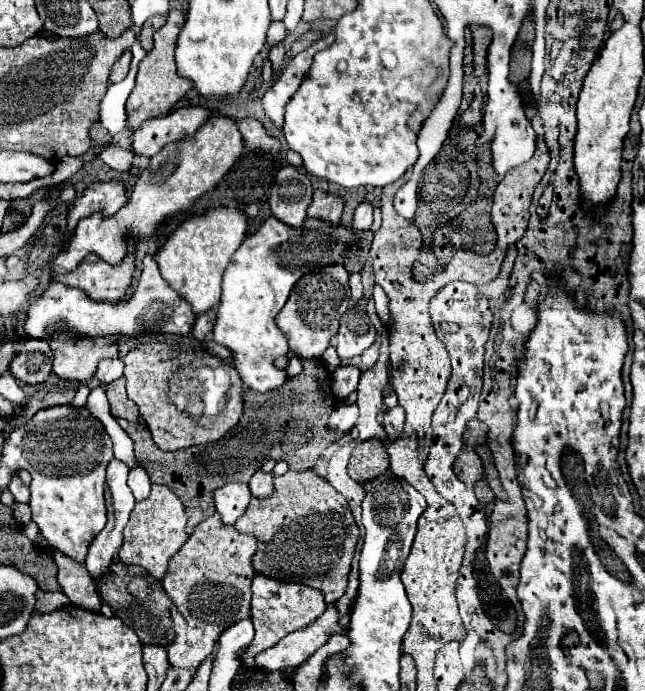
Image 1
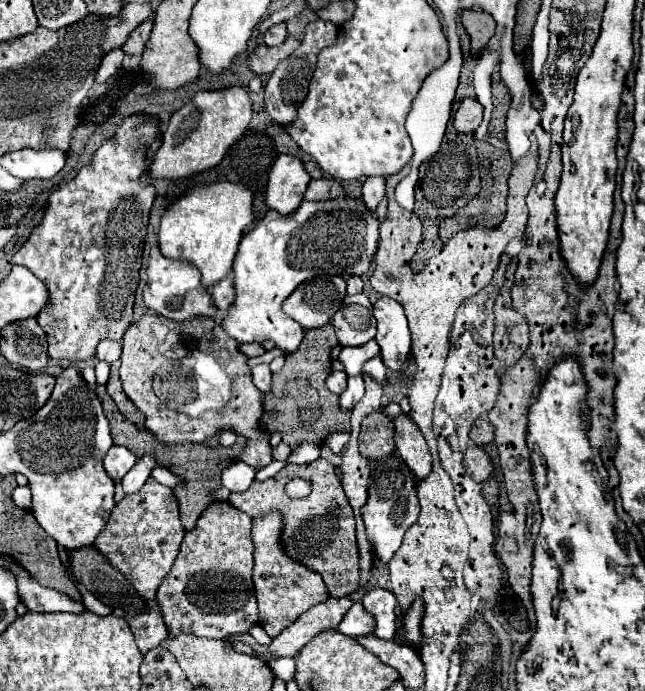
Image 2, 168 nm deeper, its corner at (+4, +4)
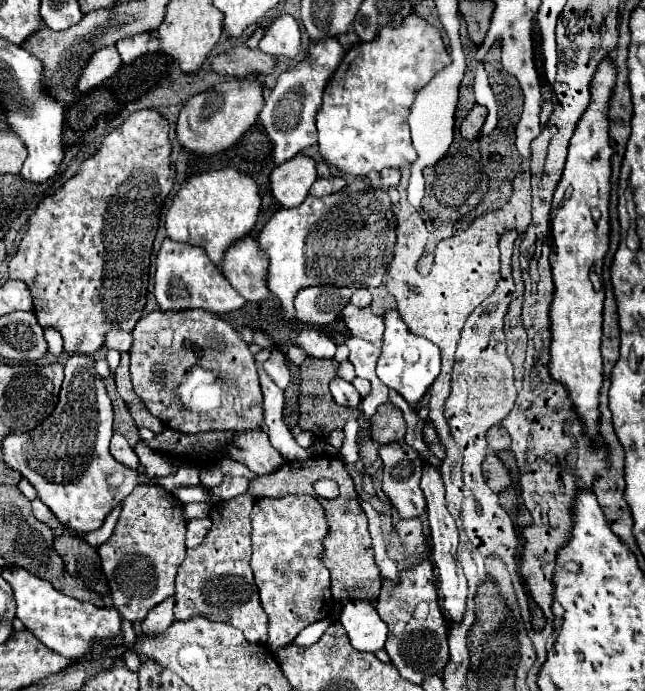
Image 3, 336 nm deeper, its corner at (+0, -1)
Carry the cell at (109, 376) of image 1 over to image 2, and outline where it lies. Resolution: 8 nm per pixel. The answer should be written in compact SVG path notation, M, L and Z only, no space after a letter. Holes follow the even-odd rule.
M103 340L97 346L97 360L113 364L121 358L121 344L119 342L111 342L111 340Z

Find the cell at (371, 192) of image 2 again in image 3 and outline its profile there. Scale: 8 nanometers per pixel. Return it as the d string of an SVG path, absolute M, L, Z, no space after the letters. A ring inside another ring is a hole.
M387 167L381 171L381 189L389 189L389 187L395 187L399 183L399 177L401 177L401 171L399 169L393 169L393 167Z

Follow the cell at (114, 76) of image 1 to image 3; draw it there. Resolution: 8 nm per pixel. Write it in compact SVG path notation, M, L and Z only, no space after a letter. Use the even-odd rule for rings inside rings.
M115 47L97 49L89 57L89 61L83 65L83 69L79 73L79 79L75 83L75 91L85 93L85 91L93 89L95 85L109 79L117 71L119 65L121 65L121 61L119 61L119 53L115 51Z

